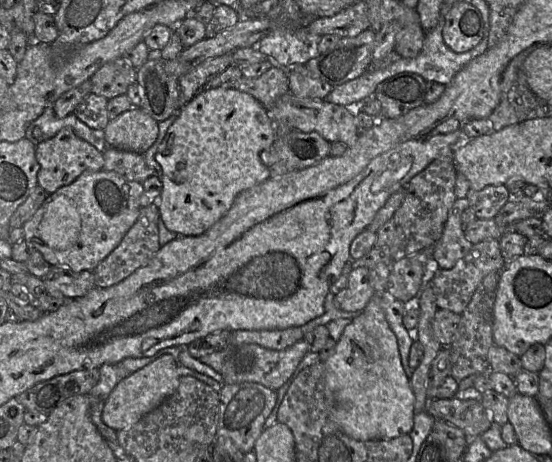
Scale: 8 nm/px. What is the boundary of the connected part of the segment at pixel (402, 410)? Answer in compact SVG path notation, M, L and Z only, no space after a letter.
M380 262L369 270L374 294L366 307L344 328L333 354L324 362L326 386L332 393L332 421L346 435L358 441L387 440L409 435L414 425L415 396L402 366L397 337L382 308L382 297L386 292L391 264Z

